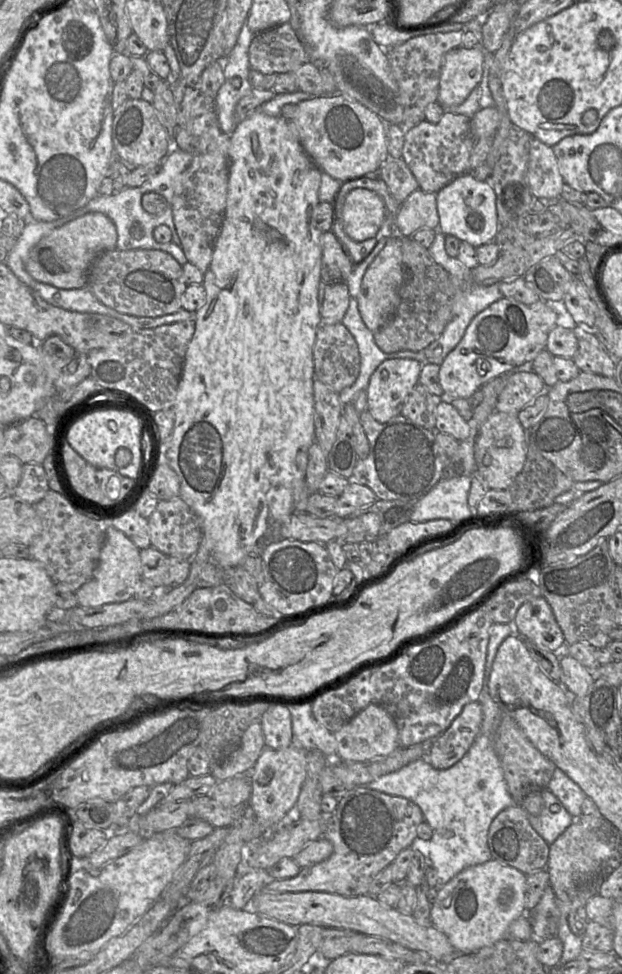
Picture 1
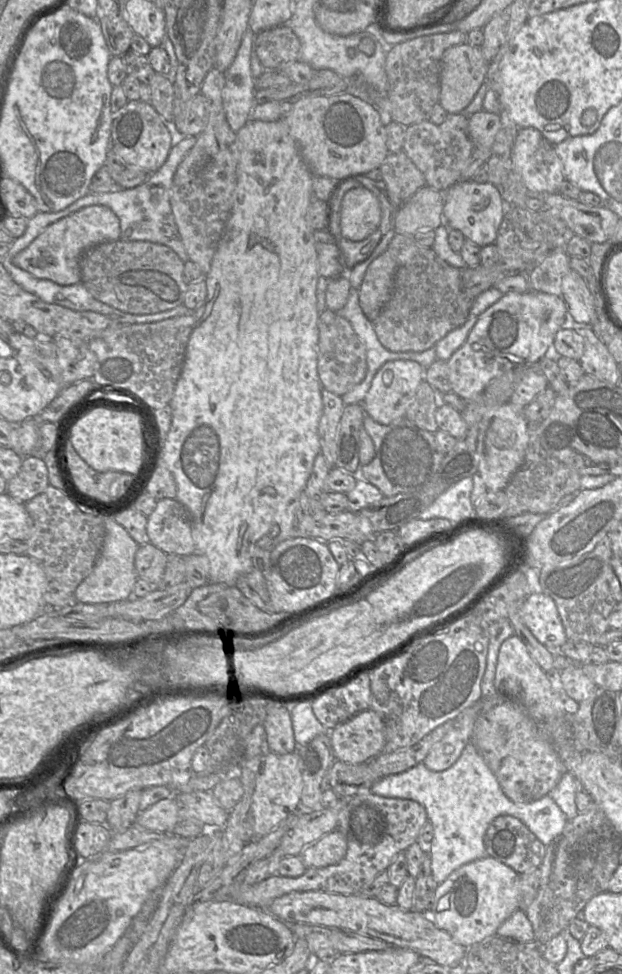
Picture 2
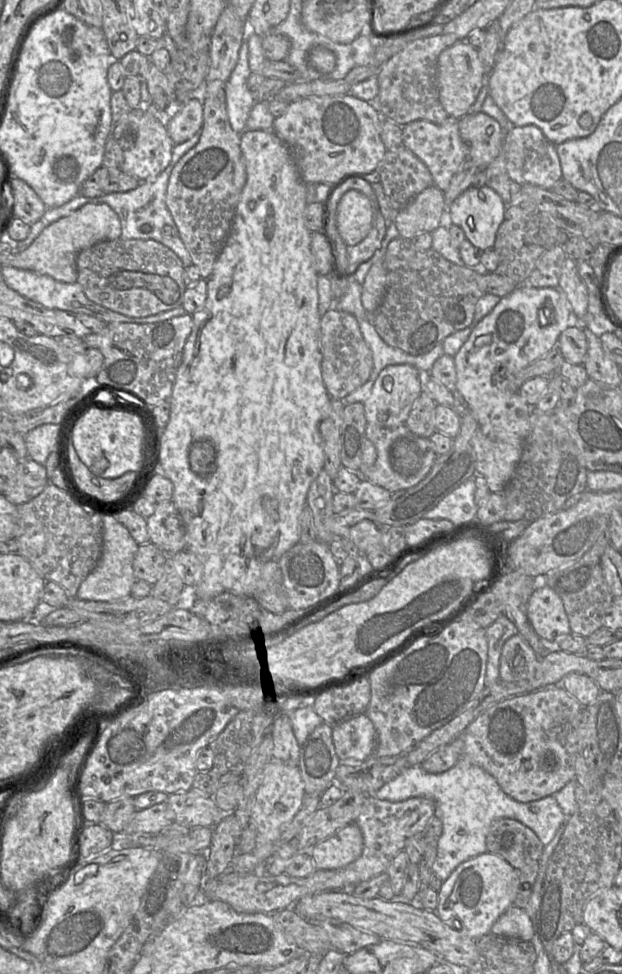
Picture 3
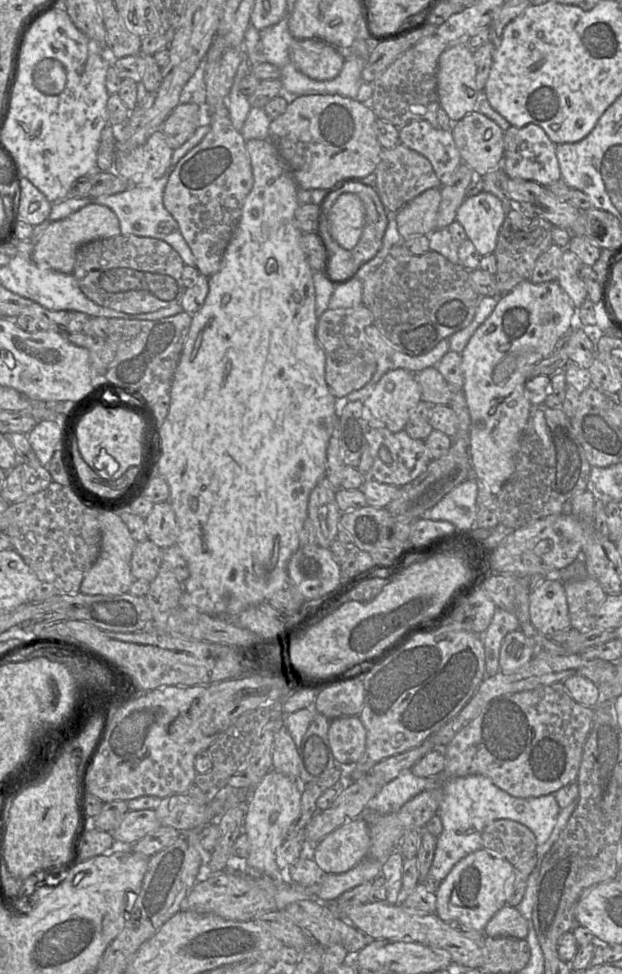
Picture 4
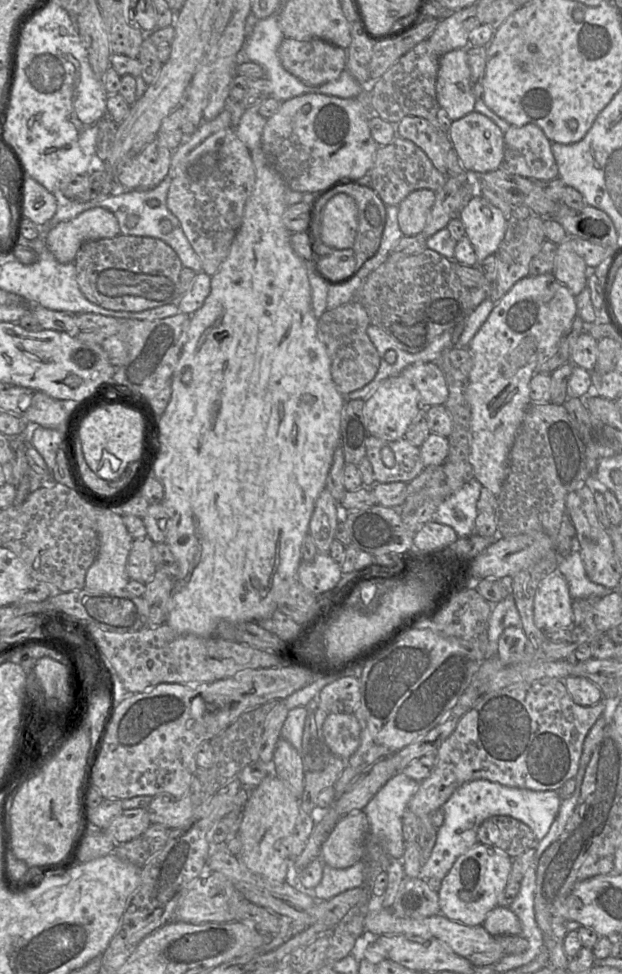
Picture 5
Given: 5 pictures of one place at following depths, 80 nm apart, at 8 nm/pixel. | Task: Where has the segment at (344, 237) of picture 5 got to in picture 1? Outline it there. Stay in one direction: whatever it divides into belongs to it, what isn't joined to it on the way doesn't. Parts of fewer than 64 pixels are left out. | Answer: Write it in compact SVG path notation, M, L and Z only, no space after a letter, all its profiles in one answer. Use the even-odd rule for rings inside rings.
M355 188L347 194L342 208L343 229L355 241L374 238L385 215L384 201L376 192Z

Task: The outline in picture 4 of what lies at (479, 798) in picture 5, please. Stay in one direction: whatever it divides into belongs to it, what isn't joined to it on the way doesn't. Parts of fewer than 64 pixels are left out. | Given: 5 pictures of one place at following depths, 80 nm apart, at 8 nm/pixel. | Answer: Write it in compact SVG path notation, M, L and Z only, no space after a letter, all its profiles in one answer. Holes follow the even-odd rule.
M484 775L452 778L442 784L443 798L437 811L443 830L437 837L434 859L429 877L443 881L452 868L464 857L483 848L483 830L493 821L509 819L528 827L535 835L537 844L544 844L550 837L561 809L573 800L562 787L554 794L540 797L517 798L503 791Z

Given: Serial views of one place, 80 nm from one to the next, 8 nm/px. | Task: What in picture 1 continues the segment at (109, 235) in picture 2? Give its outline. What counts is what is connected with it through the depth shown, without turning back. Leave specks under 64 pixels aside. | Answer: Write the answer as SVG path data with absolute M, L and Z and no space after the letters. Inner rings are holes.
M89 212L52 230L31 248L26 258L27 272L37 281L57 288L75 289L87 285L88 272L94 260L103 252L116 249L117 230L113 221L100 212Z

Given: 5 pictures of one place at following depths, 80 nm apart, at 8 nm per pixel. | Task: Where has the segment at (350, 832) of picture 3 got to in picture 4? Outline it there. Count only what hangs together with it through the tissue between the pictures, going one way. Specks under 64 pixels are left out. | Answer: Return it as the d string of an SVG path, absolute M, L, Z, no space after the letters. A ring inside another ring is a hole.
M362 816L336 828L311 849L311 857L325 874L342 874L365 859L371 839Z

